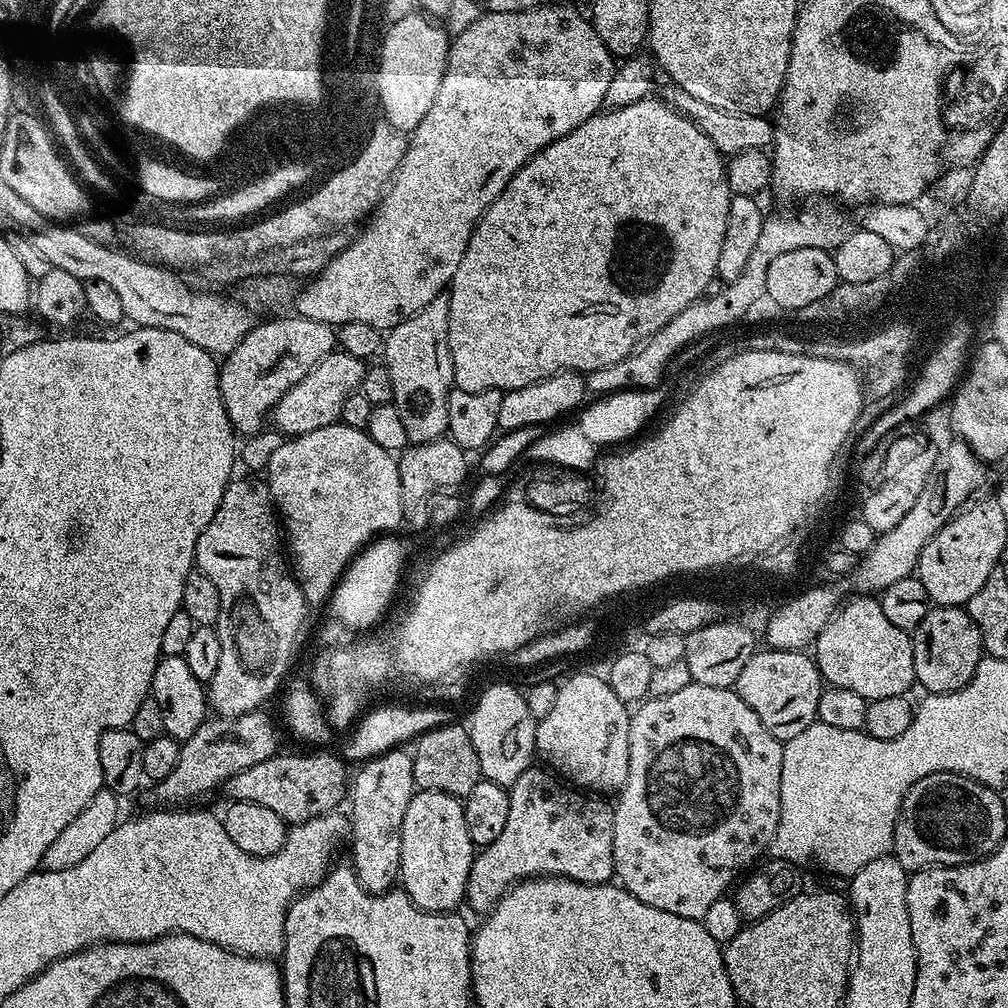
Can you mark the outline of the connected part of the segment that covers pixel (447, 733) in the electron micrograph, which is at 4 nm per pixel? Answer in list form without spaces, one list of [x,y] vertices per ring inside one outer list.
[[[453,722],[432,728],[415,741],[411,749],[414,762],[414,782],[417,789],[426,792],[445,792],[451,796],[466,797],[481,780],[478,754],[463,723]]]

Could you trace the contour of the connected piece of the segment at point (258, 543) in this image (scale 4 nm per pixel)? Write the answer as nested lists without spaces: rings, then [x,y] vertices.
[[[248,478],[252,480],[233,479],[226,486],[226,490],[222,494],[222,502],[218,506],[218,510],[214,514],[214,518],[210,522],[210,526],[206,526],[206,530],[202,530],[202,538],[198,538],[198,546],[196,547],[195,567],[202,573],[206,574],[206,578],[210,578],[210,582],[214,582],[214,587],[218,589],[218,602],[220,609],[218,610],[218,618],[214,625],[218,638],[222,642],[222,659],[218,662],[218,670],[214,673],[214,678],[207,685],[206,695],[211,711],[220,718],[231,718],[241,716],[247,712],[254,712],[265,707],[264,703],[275,694],[281,691],[282,685],[285,683],[286,677],[289,675],[288,663],[292,660],[292,647],[296,644],[296,635],[300,632],[300,627],[304,624],[304,612],[306,613],[306,605],[302,590],[296,584],[296,577],[292,574],[289,561],[286,559],[285,549],[282,547],[282,524],[278,519],[278,509],[272,502],[272,495],[268,489],[267,483],[258,481],[256,478]]]

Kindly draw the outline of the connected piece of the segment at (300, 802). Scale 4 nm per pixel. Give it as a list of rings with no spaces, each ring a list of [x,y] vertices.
[[[332,750],[304,751],[308,752],[300,752],[297,756],[277,754],[266,758],[266,762],[258,762],[258,766],[250,766],[250,770],[242,770],[242,774],[234,774],[226,785],[227,799],[266,806],[288,826],[337,811],[350,784],[350,772],[344,769],[345,761],[335,751],[328,752]]]

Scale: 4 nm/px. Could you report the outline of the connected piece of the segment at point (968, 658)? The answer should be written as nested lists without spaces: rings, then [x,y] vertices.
[[[933,607],[922,618],[922,622],[911,633],[912,653],[914,654],[914,674],[916,684],[924,687],[925,693],[953,692],[974,678],[974,670],[978,670],[978,662],[985,655],[982,634],[963,607]]]

